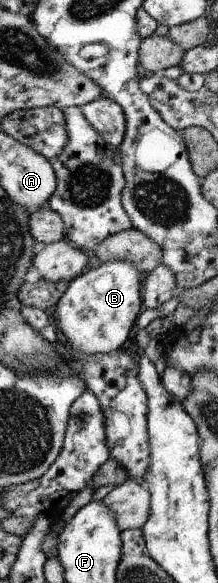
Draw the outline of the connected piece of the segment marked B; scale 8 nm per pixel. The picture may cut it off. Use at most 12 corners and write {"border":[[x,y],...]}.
{"border":[[111,260],[70,282],[52,308],[81,354],[121,349],[144,276]]}

